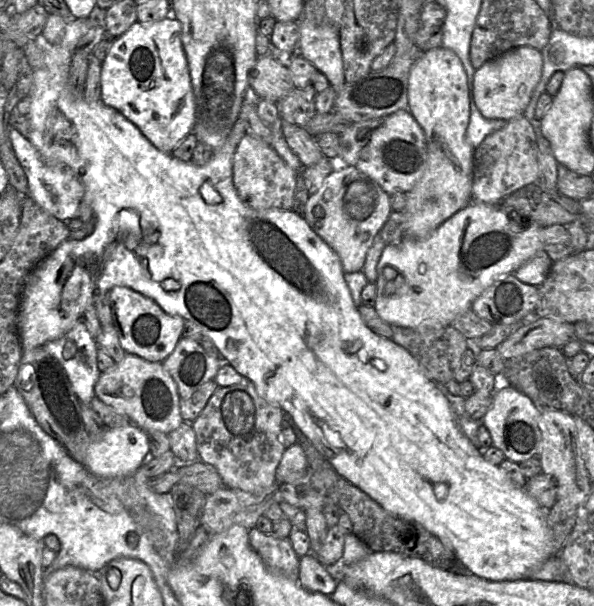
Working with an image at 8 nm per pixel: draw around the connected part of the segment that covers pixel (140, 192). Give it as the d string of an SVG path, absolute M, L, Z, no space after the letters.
M73 18L67 19L67 24L65 27L64 36L59 43L52 44L49 43L42 34L36 36L33 41L30 41L24 47L26 57L33 70L33 82L32 88L28 96L30 97L30 107L26 118L30 123L30 132L28 133L28 139L33 144L33 146L48 160L57 163L65 164L72 168L77 174L84 186L85 193L82 201L89 203L95 210L97 215L97 222L94 231L86 238L82 240L67 239L62 244L60 244L51 254L49 254L40 264L38 264L34 270L28 276L26 283L23 287L20 304L17 313L17 332L20 339L22 351L26 352L28 350L41 347L48 342L54 341L62 337L69 329L71 329L77 322L81 320L82 315L85 310L90 306L94 306L94 300L96 296L106 296L110 289L115 286L126 286L129 287L151 299L153 299L160 308L170 315L179 315L184 320L189 320L197 326L200 333L203 336L209 337L219 352L221 353L223 359L227 361L240 375L244 378L249 379L259 396L270 402L271 404L279 407L283 412L288 413L292 419L295 421L296 425L302 431L304 437L308 439L315 448L323 455L323 457L329 462L329 464L335 469L335 471L346 479L348 482L353 484L355 487L360 488L363 492L368 494L373 500L375 500L380 506L382 506L386 511L391 514L407 519L413 520L420 523L425 529L437 536L441 542L450 550L453 551L456 561L460 562L464 568L471 574L491 582L502 582L502 581L515 581L520 579L529 579L530 573L538 568L542 563L553 555L553 540L551 539L551 533L547 524L547 511L548 508L542 508L539 503L532 498L525 490L525 487L519 487L512 482L512 480L499 468L499 466L493 465L485 460L483 454L476 448L471 441L461 432L459 429L453 411L451 409L448 399L439 390L435 381L429 378L424 371L423 367L418 363L418 361L403 347L397 345L392 339L387 339L375 334L364 322L358 307L354 304L351 292L346 283L344 277L344 270L342 267L342 262L338 254L321 239L308 225L306 220L302 215L294 212L293 210L278 210L278 209L268 209L268 210L255 210L246 206L239 198L234 184L233 184L233 157L235 152L225 153L216 150L209 161L202 166L197 166L192 163L192 161L184 162L173 157L171 153L164 153L155 148L138 130L138 128L127 120L120 112L117 110L106 106L102 101L98 102L86 102L82 95L73 94L72 89L68 84L68 74L72 62L73 55L75 53L75 48L80 40L80 38L87 33L89 30L89 20L86 18Z

